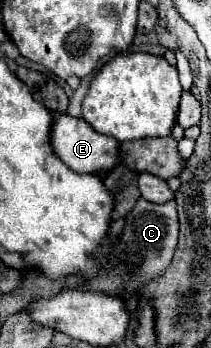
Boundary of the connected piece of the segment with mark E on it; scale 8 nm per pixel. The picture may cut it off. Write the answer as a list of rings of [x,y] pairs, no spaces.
[[[57,114],[53,130],[51,130],[51,144],[55,154],[75,172],[87,174],[107,174],[119,164],[119,142],[111,136],[97,134],[83,118],[73,118],[69,114]]]

